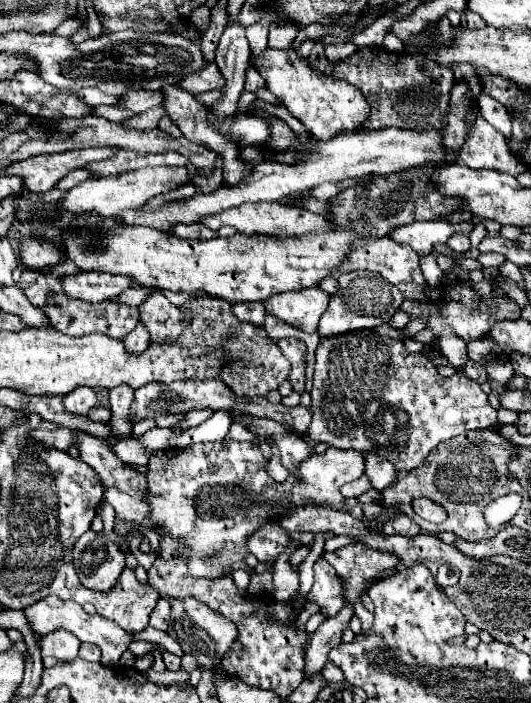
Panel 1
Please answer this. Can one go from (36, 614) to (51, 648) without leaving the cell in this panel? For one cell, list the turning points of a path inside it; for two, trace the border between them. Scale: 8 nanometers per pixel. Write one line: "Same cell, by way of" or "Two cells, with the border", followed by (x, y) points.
Two cells, with the border (41, 636), (58, 632), (58, 629), (65, 629), (65, 632), (73, 633), (73, 636), (76, 636), (77, 640), (81, 642)

